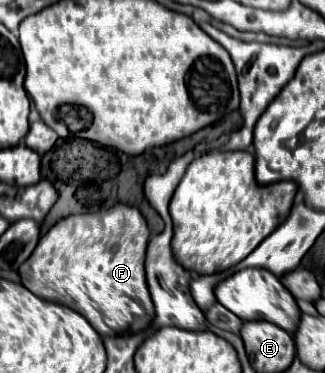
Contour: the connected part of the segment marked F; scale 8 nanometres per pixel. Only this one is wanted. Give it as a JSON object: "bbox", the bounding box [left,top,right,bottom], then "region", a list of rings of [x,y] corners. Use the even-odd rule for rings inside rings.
{"bbox":[19,204,155,336],"region":[[[125,204],[103,212],[67,216],[39,240],[37,250],[23,262],[19,268],[21,284],[41,300],[79,312],[101,336],[141,332],[155,316],[143,266],[147,242],[147,222],[143,226],[139,210]]]}

